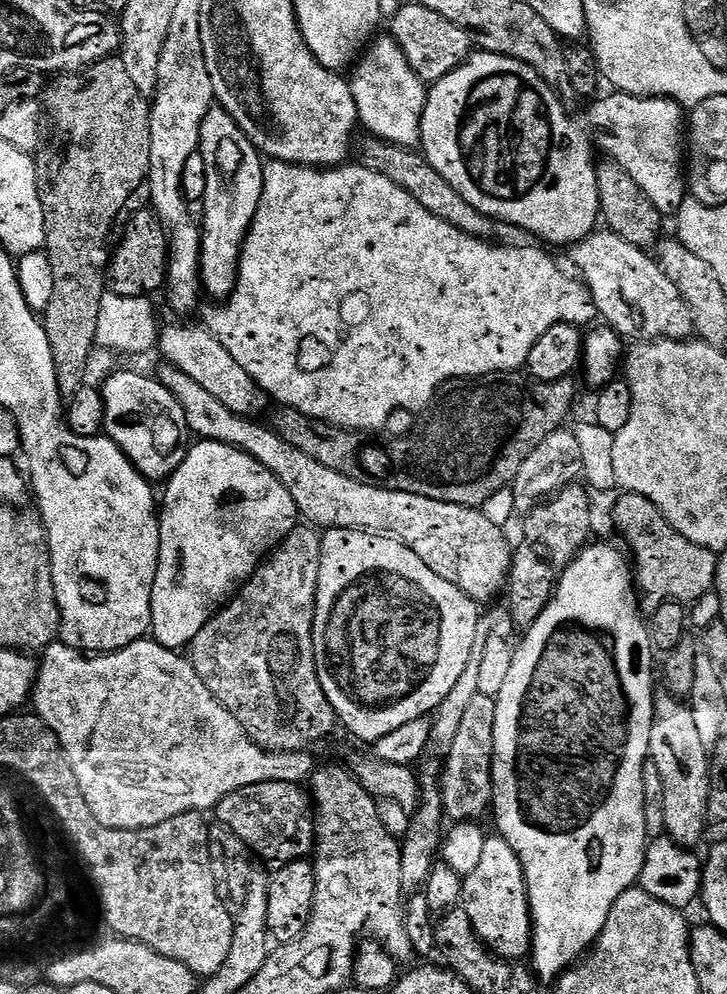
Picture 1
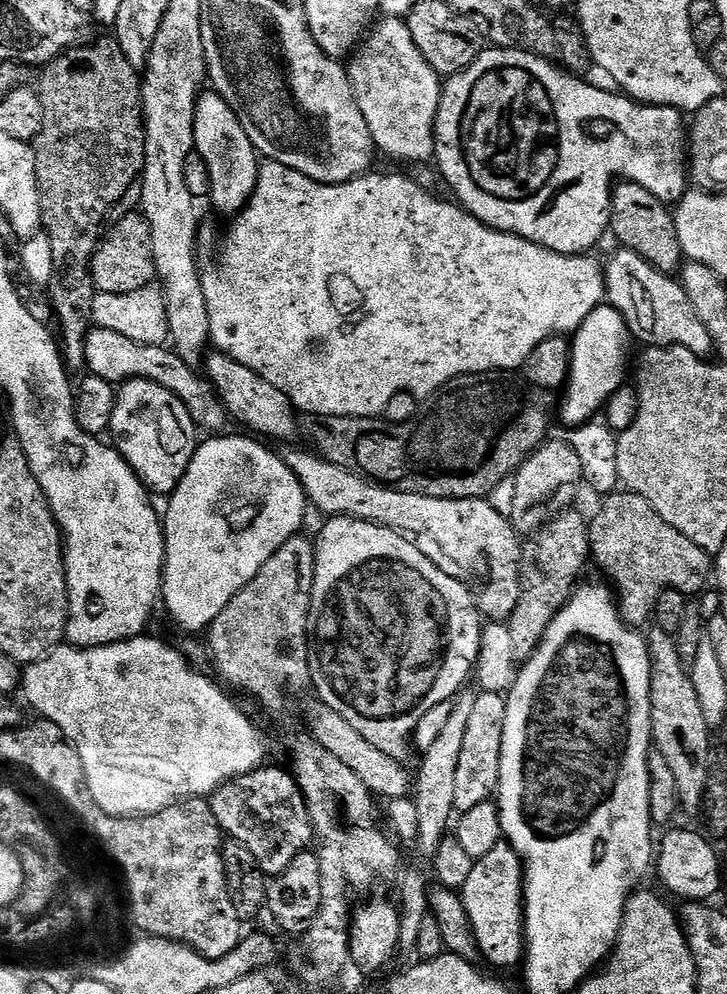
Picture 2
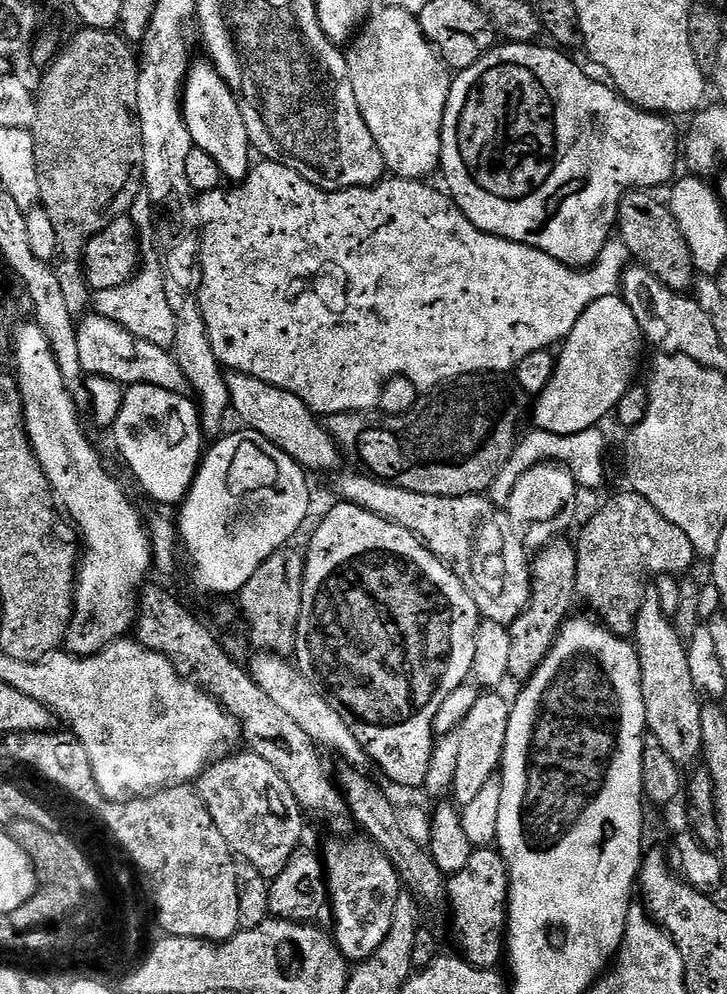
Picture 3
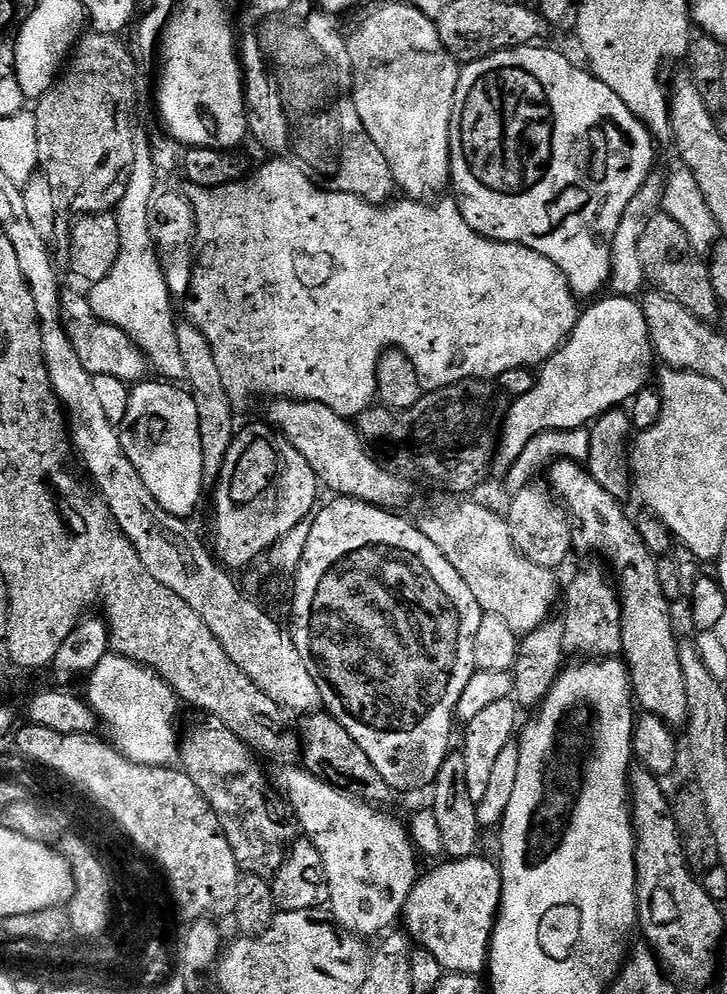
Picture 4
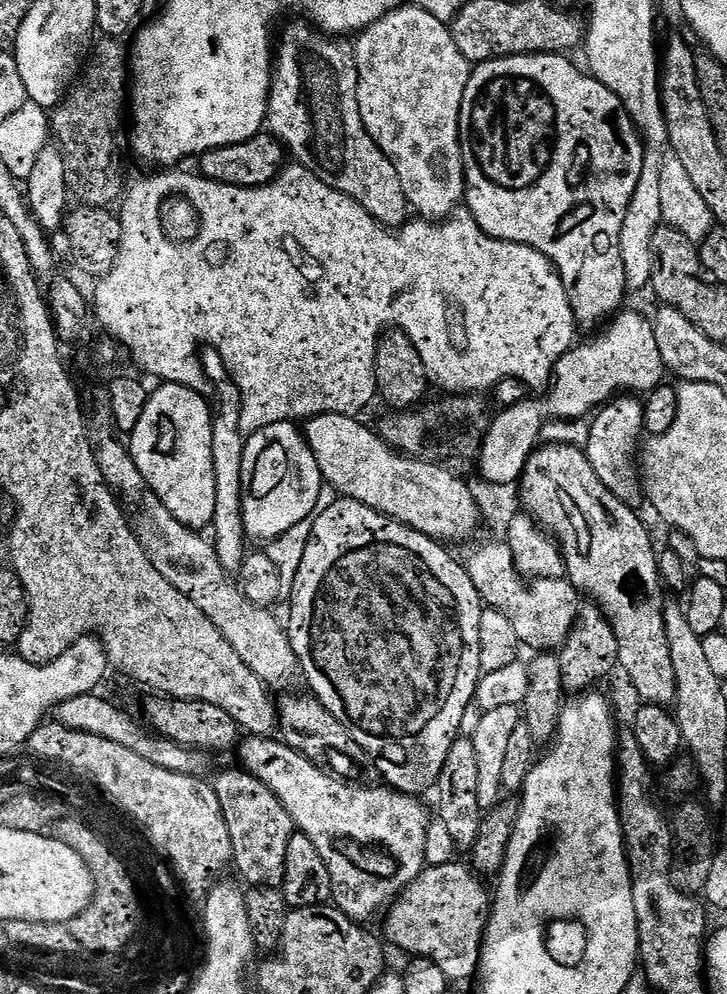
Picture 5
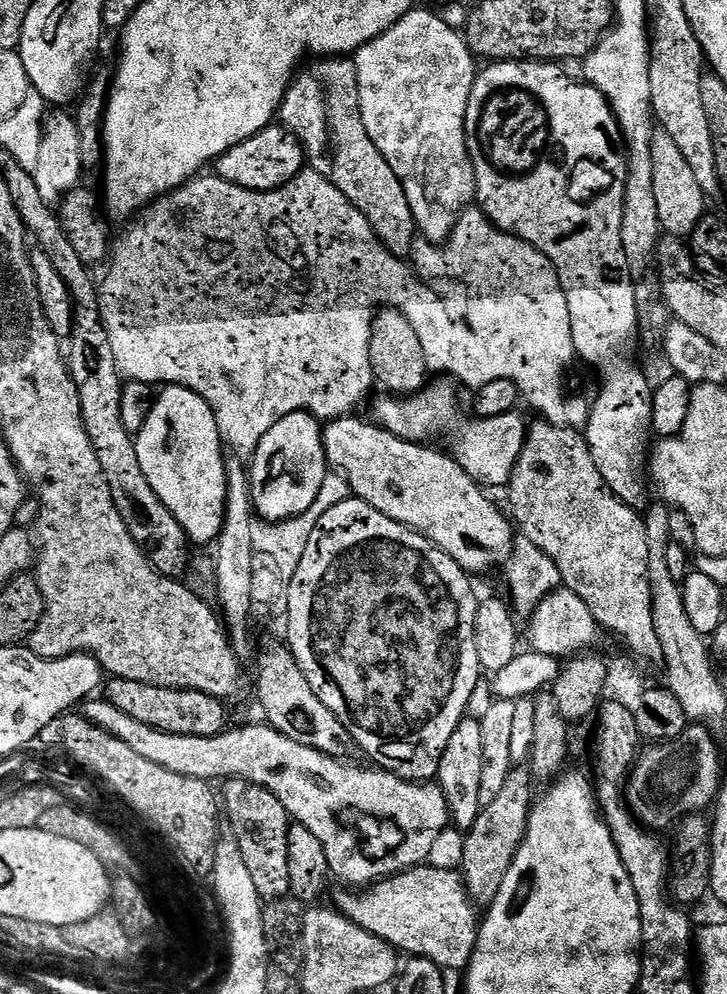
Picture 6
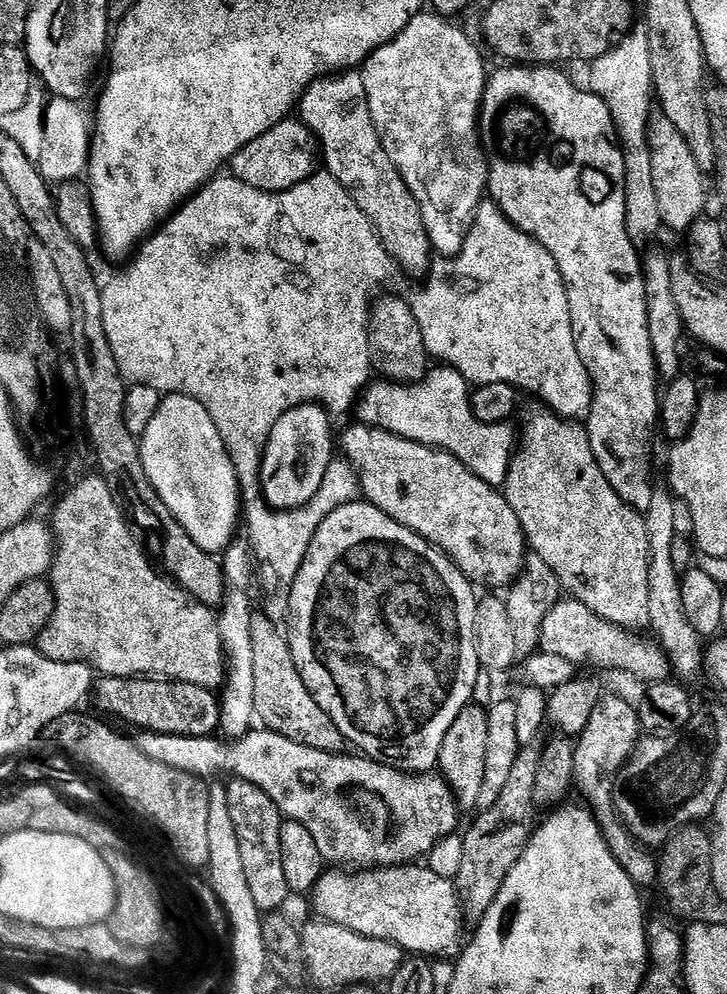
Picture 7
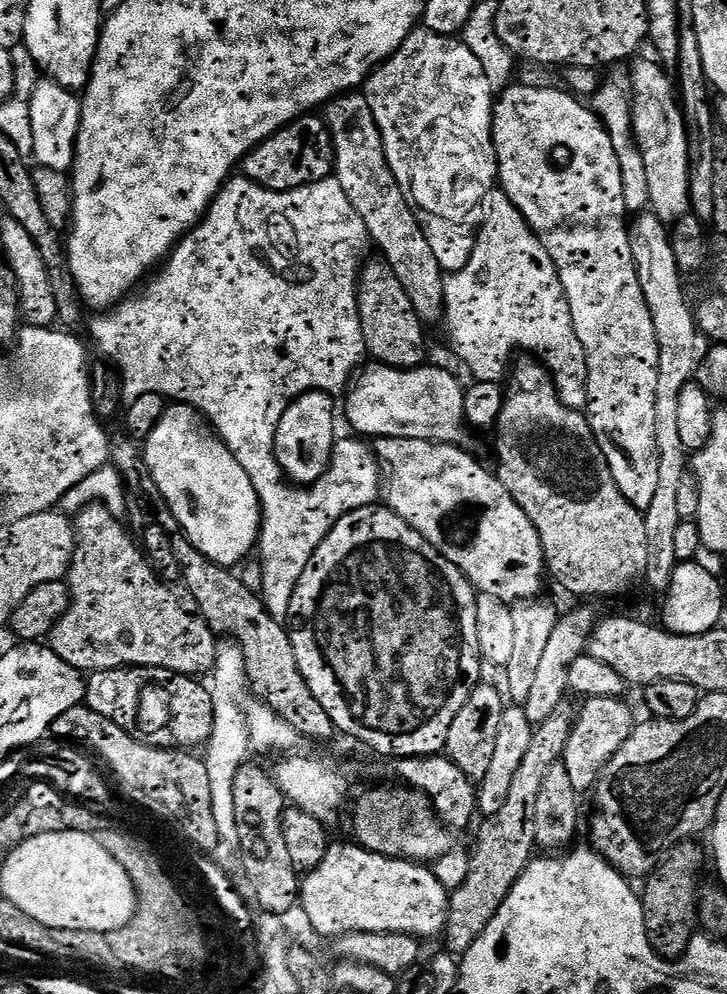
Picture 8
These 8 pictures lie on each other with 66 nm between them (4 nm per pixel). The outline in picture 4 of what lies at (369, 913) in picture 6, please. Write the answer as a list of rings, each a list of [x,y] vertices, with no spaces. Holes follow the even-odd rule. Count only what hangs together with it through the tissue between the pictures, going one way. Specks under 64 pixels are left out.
[[[482,856],[444,862],[429,876],[423,875],[405,904],[402,924],[407,935],[415,943],[417,940],[423,951],[432,952],[441,969],[449,973],[480,976],[490,964],[492,934],[496,930],[496,917],[500,915],[504,883],[499,863],[495,859],[483,860]]]

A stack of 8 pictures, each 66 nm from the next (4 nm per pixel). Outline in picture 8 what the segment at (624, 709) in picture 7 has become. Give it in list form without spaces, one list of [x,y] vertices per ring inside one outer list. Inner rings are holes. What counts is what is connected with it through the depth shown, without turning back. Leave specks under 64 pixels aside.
[[[590,696],[579,705],[562,757],[566,774],[570,774],[570,782],[574,782],[577,794],[584,794],[587,788],[588,791],[595,789],[601,770],[608,765],[610,758],[614,758],[614,754],[618,754],[618,750],[622,750],[626,738],[630,738],[634,719],[626,701],[619,696]]]

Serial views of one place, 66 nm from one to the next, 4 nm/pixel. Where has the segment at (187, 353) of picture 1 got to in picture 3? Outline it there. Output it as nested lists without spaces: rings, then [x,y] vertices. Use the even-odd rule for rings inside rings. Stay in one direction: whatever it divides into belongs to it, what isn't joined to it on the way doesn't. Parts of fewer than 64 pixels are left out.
[[[229,371],[226,379],[231,411],[234,416],[236,412],[245,429],[262,434],[262,438],[274,442],[274,446],[290,454],[290,458],[297,460],[300,467],[309,473],[315,474],[319,470],[320,460],[331,458],[334,439],[318,419],[317,413],[309,404],[302,402],[302,398],[247,376],[245,372]]]

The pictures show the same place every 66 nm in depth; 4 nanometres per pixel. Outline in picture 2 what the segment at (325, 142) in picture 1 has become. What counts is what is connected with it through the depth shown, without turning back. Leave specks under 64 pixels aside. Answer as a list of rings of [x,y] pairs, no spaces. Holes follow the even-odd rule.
[[[312,36],[306,44],[306,48],[308,48],[306,64],[304,64],[304,60],[306,60],[304,44],[290,44],[290,46],[292,48],[298,46],[296,52],[300,54],[294,70],[306,72],[306,78],[292,78],[292,88],[296,88],[296,100],[300,100],[300,104],[304,104],[304,108],[308,108],[308,112],[312,112],[312,116],[320,116],[320,120],[324,120],[324,128],[328,128],[328,156],[324,156],[324,160],[320,160],[320,164],[316,164],[316,160],[308,160],[308,156],[292,156],[290,170],[298,170],[298,174],[306,174],[306,178],[319,184],[345,184],[358,179],[359,176],[365,175],[371,169],[368,167],[371,166],[372,159],[378,156],[378,149],[366,126],[366,118],[362,118],[362,110],[358,110],[358,102],[352,93],[352,82],[348,78],[345,65],[339,59],[332,59],[326,55]]]

